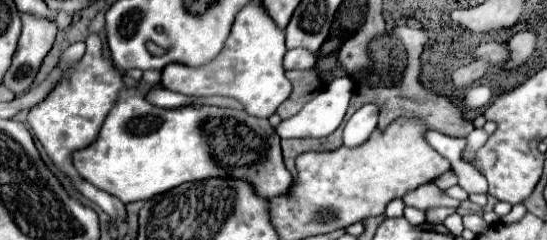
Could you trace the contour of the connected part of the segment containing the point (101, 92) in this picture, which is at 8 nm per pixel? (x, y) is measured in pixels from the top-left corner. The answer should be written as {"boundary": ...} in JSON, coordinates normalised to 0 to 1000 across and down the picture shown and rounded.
{"boundary":[[[166,138],[159,154],[159,221],[155,221],[155,238],[133,279],[133,296],[122,321],[115,321],[108,338],[108,354],[86,396],[82,421],[75,421],[68,446],[60,446],[53,463],[53,521],[57,521],[60,554],[64,554],[64,571],[75,588],[79,621],[86,629],[86,646],[93,654],[97,688],[126,738],[133,779],[155,829],[163,829],[166,846],[181,854],[207,913],[229,913],[229,854],[221,846],[221,829],[207,821],[196,796],[177,788],[174,771],[159,763],[155,746],[148,746],[144,721],[133,696],[130,654],[133,654],[137,629],[163,613],[177,579],[177,554],[181,554],[196,471],[210,438],[214,396],[218,396],[221,371],[232,371],[232,354],[225,346],[221,296],[214,296],[207,279],[207,263],[188,238],[185,154],[177,138]]]}

